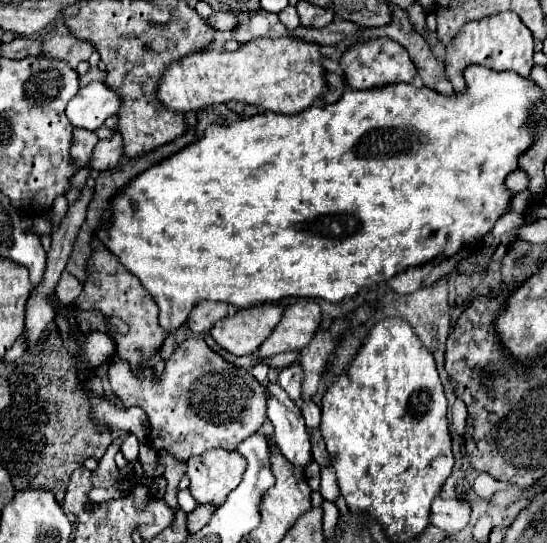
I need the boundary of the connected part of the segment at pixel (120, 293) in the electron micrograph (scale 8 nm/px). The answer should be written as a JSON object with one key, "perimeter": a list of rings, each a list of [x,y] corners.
{"perimeter":[[[93,238],[91,248],[93,248],[93,256],[89,260],[89,280],[77,298],[77,308],[99,310],[103,316],[117,316],[123,322],[127,322],[129,332],[125,336],[113,334],[115,346],[117,346],[115,350],[119,358],[127,358],[131,372],[135,376],[141,376],[141,370],[143,370],[141,364],[149,362],[155,356],[155,352],[161,350],[167,338],[167,332],[159,324],[159,306],[133,274],[129,274],[127,270],[121,270],[119,260],[97,238]]]}

